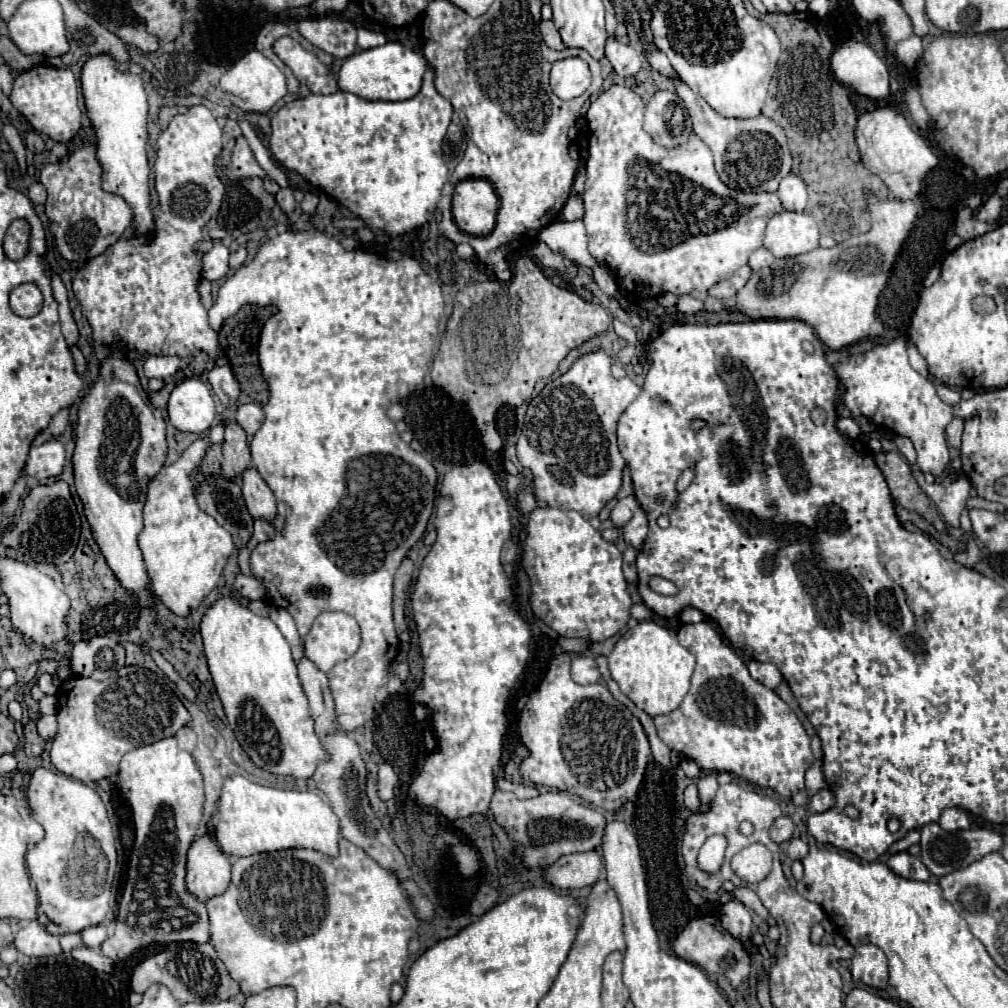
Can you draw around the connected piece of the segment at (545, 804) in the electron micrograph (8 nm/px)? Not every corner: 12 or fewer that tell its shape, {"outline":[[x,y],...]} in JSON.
{"outline":[[566,792],[490,810],[528,868],[600,848],[604,814]]}

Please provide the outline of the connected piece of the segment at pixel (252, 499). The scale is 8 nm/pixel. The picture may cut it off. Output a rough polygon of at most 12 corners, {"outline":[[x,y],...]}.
{"outline":[[258,470],[240,476],[252,518],[272,520],[276,498]]}

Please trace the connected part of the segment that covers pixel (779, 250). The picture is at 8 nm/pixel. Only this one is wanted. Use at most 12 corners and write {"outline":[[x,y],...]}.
{"outline":[[804,212],[766,224],[764,248],[776,258],[818,248],[818,224]]}

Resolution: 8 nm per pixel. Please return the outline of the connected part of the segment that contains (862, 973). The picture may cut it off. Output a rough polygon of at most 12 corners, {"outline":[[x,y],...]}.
{"outline":[[874,944],[856,948],[854,980],[888,986],[888,962]]}

